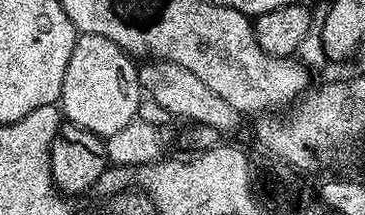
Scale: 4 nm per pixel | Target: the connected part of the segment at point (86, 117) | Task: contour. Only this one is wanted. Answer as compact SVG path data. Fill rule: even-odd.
M79 34L76 37L59 97L66 121L106 140L137 118L143 97L139 71L131 55L113 44L113 40L105 40L105 36Z

